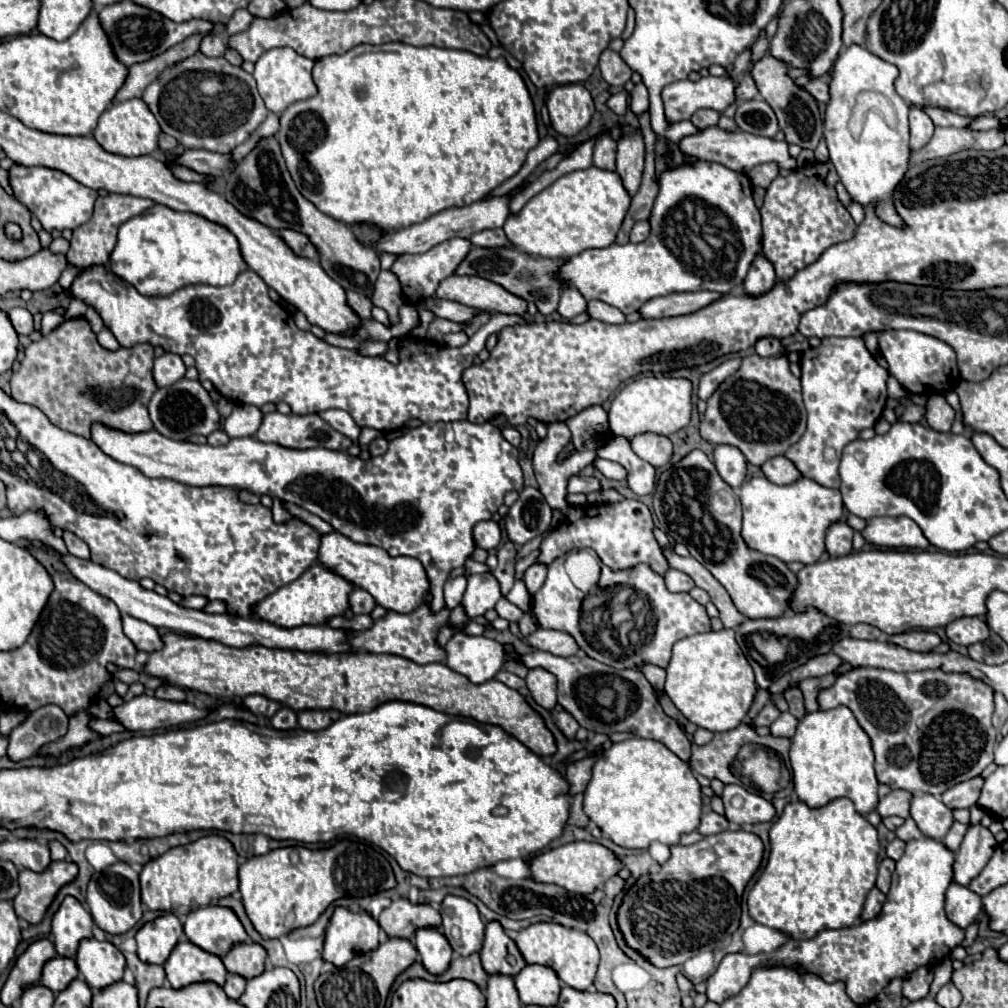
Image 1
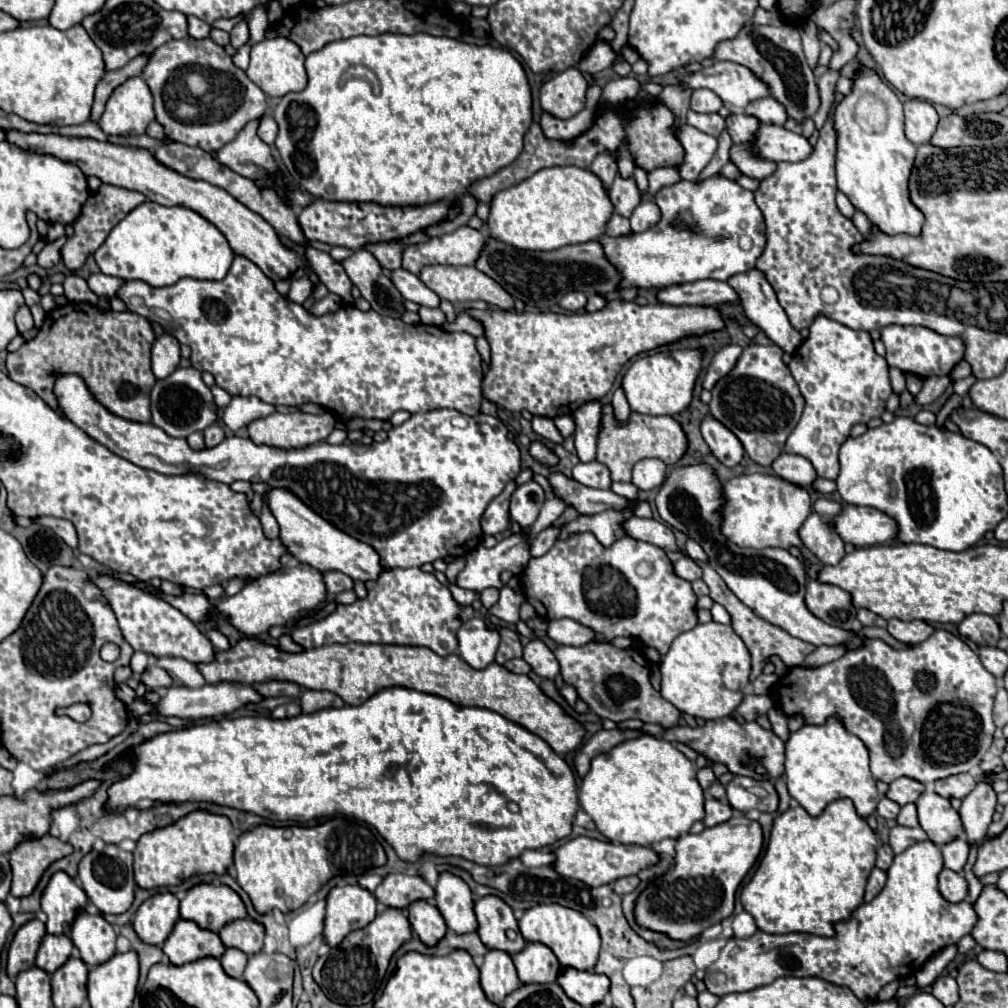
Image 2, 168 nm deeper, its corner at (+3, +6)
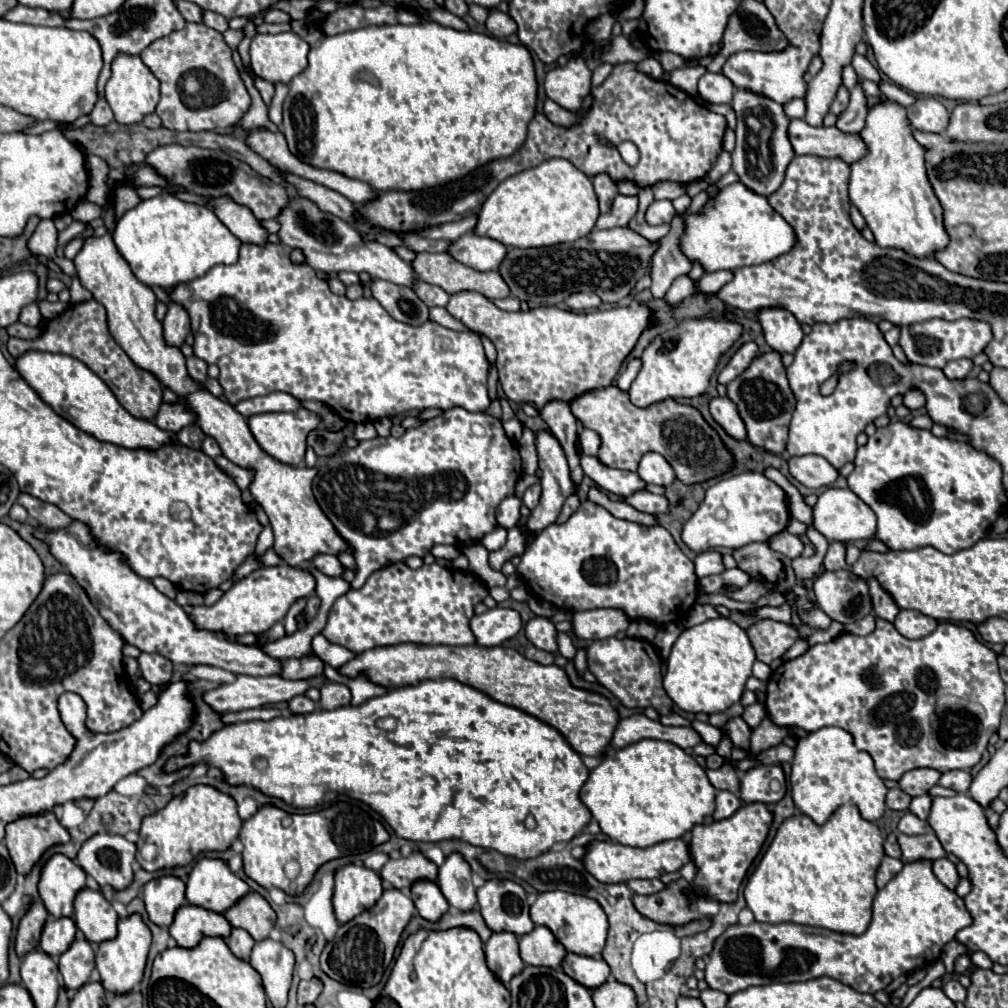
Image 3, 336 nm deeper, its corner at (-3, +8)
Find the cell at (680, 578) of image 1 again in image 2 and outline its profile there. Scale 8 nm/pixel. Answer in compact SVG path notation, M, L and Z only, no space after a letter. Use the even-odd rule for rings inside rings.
M682 556L678 562L674 562L674 572L688 582L694 582L702 576L702 570L694 564L694 560L690 556Z

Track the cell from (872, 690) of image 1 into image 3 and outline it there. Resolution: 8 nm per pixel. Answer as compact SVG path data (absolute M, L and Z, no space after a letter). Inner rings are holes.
M876 618L876 628L868 636L842 632L826 644L810 646L802 656L782 662L782 666L778 666L768 680L764 704L770 720L778 726L796 726L806 732L816 732L824 726L838 726L846 730L848 734L852 734L856 748L872 756L880 778L900 780L902 774L912 768L936 768L940 772L946 772L954 768L970 770L974 764L978 764L988 746L988 738L998 730L1000 714L1004 708L1004 688L1006 684L1000 680L998 672L998 654L978 642L968 628L952 622L942 622L932 634L910 640L900 636L892 622ZM946 694L980 704L984 708L984 718L980 720L976 716L978 726L966 732L960 746L934 750L928 742L932 734L930 714L936 708L936 700Z

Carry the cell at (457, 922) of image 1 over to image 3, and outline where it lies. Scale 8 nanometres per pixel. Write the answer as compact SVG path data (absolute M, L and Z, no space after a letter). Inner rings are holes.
M452 852L450 856L446 856L446 862L440 866L436 884L440 886L450 906L466 912L466 910L472 910L472 906L476 904L472 870L470 870L470 864L462 858L462 854Z

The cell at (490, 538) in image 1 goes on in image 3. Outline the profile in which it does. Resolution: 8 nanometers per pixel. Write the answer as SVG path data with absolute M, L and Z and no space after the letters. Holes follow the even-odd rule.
M508 496L500 502L500 506L496 510L496 520L502 528L508 530L508 528L518 526L518 522L520 522L520 504L522 502L516 496Z

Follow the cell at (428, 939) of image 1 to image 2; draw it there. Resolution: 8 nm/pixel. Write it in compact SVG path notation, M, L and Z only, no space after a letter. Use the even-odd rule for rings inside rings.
M420 900L420 902L410 904L408 906L408 918L410 918L412 930L416 932L416 936L430 948L436 946L448 932L442 914L430 902Z

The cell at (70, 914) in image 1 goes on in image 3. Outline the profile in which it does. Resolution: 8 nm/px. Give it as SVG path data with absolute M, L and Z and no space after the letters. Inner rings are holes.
M52 854L42 866L38 892L54 918L72 916L72 902L86 886L86 872L64 854Z

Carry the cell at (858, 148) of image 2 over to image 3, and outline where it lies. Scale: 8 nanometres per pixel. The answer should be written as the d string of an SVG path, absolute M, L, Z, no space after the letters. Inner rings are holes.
M890 100L876 104L870 108L860 134L868 144L868 154L852 164L850 200L864 216L876 244L904 250L916 258L930 258L938 250L944 250L950 242L944 228L944 210L928 184L924 150L912 136L906 108Z

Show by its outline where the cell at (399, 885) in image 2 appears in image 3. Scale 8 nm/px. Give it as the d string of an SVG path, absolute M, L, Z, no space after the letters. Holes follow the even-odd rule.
M414 850L410 856L398 856L390 858L382 870L382 880L390 882L394 888L408 890L416 880L436 880L438 878L438 866L428 860L420 850Z

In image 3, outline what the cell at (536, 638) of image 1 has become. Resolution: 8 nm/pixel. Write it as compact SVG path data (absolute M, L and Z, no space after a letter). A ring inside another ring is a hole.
M596 608L576 612L572 622L574 622L574 634L578 638L598 640L598 638L610 638L616 632L626 630L630 618L620 608Z

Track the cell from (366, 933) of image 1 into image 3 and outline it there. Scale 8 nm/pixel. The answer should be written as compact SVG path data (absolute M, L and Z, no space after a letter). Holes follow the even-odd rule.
M346 864L336 870L334 912L338 922L348 922L360 912L372 908L380 896L382 878L378 872L358 864Z

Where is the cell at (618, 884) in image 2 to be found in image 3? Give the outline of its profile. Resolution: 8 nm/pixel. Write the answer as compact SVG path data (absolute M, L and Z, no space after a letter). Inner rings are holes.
M630 880L628 886L636 894L656 894L666 888L666 884L662 880Z

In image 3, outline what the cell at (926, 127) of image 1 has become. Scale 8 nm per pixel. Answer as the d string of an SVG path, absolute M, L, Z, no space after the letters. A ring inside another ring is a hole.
M918 98L906 110L908 110L908 120L910 120L912 128L922 130L922 132L942 134L950 120L948 110L936 98Z

